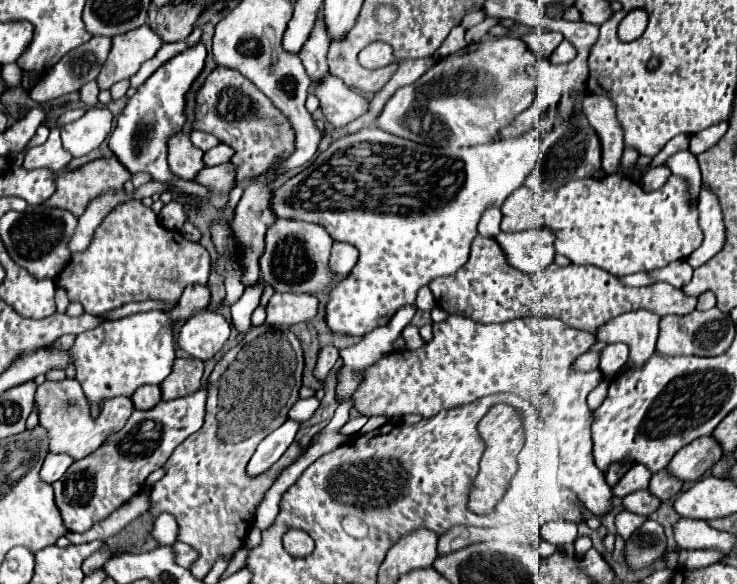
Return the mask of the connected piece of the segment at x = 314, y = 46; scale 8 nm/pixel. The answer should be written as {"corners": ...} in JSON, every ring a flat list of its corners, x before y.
{"corners":[[316,21,316,27,314,27,310,39,306,41,306,45,300,51,300,61,314,85,328,77,328,65,326,65,328,45,330,45,330,39,326,35,326,27,322,21]]}

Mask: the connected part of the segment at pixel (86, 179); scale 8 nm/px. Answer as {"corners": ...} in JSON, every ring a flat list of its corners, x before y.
{"corners":[[110,157,110,159,96,159,76,171,64,171,56,177,56,191,54,195,46,201,46,205,50,207,60,207,60,209,66,209,70,213,74,213,76,217,80,217,88,205,90,199,94,199,96,195,100,195,102,191,106,189,122,189,122,185,130,179,132,175,124,169,124,165]]}

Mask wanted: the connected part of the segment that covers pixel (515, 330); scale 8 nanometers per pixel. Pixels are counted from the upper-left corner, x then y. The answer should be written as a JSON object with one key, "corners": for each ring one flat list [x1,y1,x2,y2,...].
{"corners":[[448,315,446,321,434,323,432,341,424,343,420,349,394,351,374,363,364,373,364,381,350,401,354,401,358,413,366,417,404,417,410,413,432,417,442,409,510,391,530,401,546,421,548,431,534,437,534,447,538,453,538,443,552,443,550,453,554,467,550,473,560,475,560,485,572,491,596,495,600,511,610,511,614,495,594,463,590,439,594,413,586,405,588,393,602,381,602,371,580,373,572,367,576,361,576,347,582,347,580,353,584,353,594,343,596,339,592,339,592,333,568,327,554,317,524,317,498,325,482,325,468,317]]}

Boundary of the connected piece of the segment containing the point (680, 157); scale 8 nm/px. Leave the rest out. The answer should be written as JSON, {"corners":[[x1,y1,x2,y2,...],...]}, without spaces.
{"corners":[[680,151,672,157,668,157,668,163,664,163,674,175,680,175,688,181,692,181,692,193,698,195,700,191,700,167,698,167,697,157,688,151]]}

